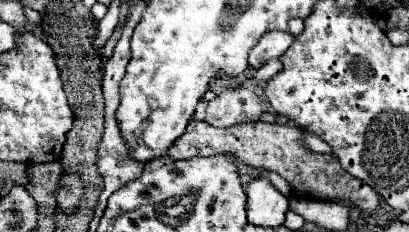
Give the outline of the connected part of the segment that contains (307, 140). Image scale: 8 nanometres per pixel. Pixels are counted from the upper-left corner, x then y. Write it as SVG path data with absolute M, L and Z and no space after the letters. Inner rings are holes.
M302 129L302 137L304 137L304 147L306 147L308 151L312 151L312 153L330 153L330 151L332 151L330 145L326 145L320 137L312 135L310 131L304 131L304 129Z

